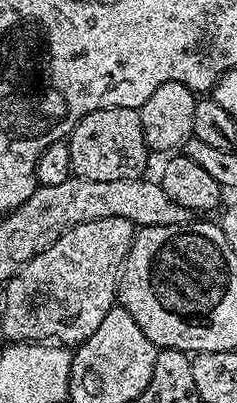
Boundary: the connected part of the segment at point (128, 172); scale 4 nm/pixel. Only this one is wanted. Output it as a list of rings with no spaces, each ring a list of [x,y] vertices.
[[[107,107],[86,113],[67,140],[73,176],[86,181],[126,181],[145,174],[150,152],[142,133],[140,113],[134,107]]]

